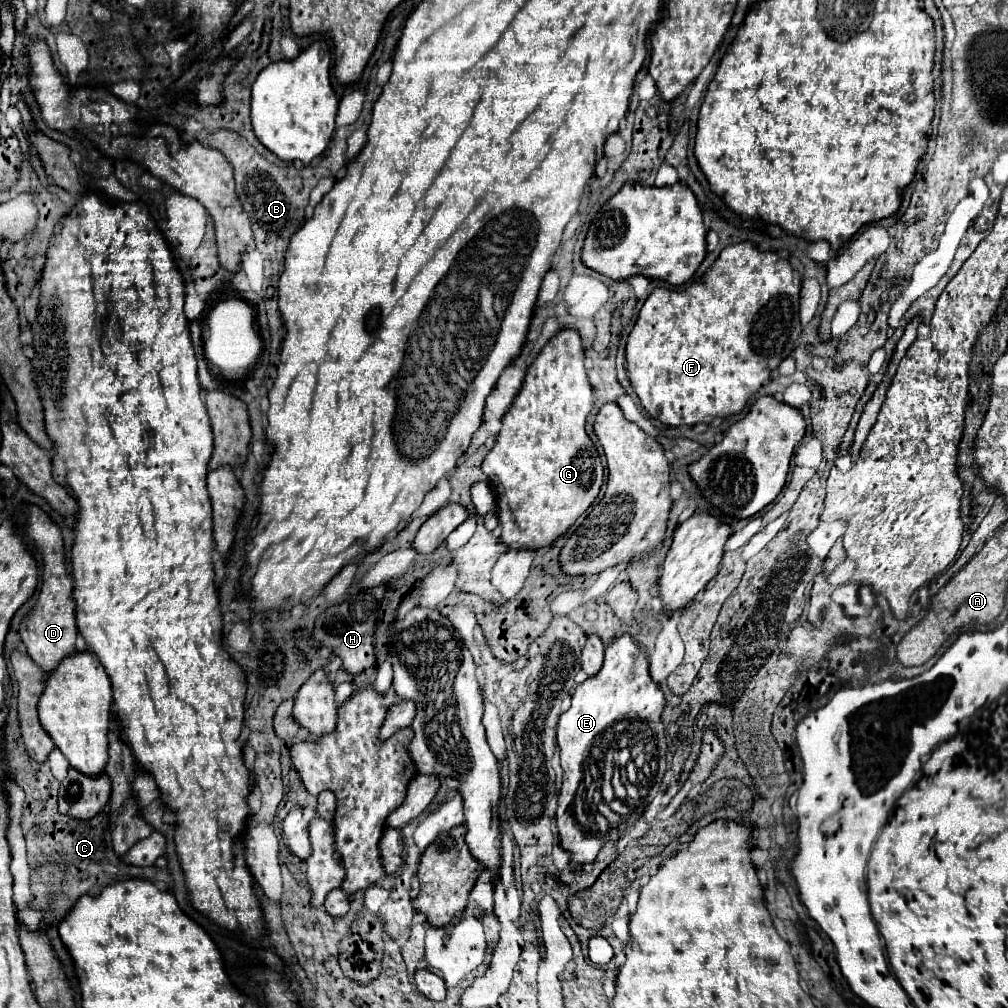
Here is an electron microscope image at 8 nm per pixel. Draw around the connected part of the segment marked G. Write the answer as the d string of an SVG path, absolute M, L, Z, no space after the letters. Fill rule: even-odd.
M575 330L557 332L527 368L523 388L503 418L493 450L483 460L483 472L497 492L501 542L507 548L551 546L599 494L603 466L585 432L593 390L583 362L579 334Z

